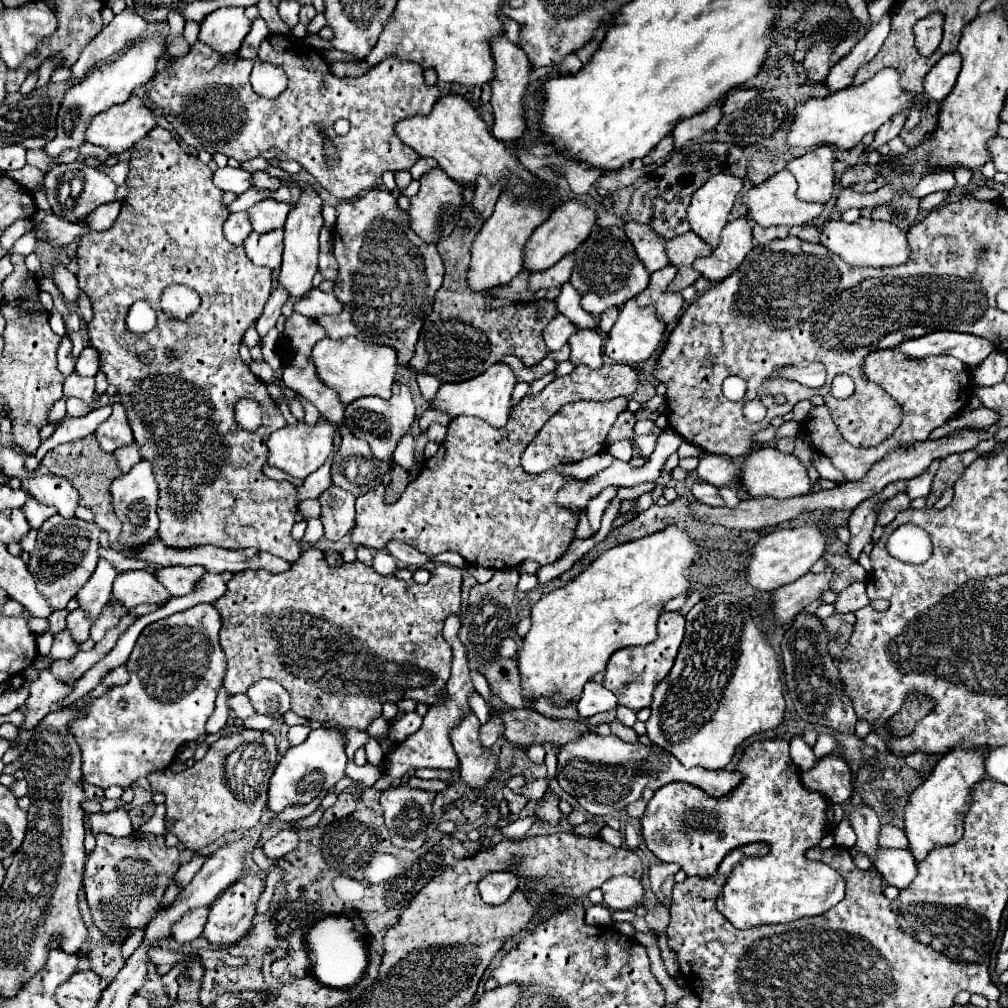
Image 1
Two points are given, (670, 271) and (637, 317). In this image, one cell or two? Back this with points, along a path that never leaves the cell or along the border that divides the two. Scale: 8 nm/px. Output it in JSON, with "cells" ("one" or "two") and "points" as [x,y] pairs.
{"cells":"two","points":[[635,298],[636,303],[640,307],[654,307],[654,309],[656,309],[657,318],[661,320],[661,322],[664,322],[666,325]]}

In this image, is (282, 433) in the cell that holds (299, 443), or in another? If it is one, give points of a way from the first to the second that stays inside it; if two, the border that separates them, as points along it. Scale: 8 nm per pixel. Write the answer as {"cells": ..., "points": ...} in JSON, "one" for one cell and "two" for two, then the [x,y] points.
{"cells":"one","points":[[289,443]]}

